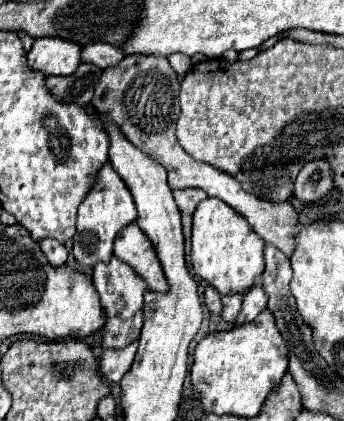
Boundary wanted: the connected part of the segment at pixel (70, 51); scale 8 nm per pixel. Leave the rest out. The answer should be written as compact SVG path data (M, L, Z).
M39 38L27 54L29 66L47 76L69 76L81 64L81 46L63 38Z

